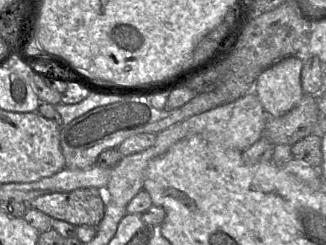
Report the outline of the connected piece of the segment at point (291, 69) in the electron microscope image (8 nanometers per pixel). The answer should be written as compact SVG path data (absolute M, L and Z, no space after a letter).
M287 57L264 70L253 85L253 92L258 96L265 112L271 117L280 117L294 108L303 98L301 71L304 62L300 57Z

